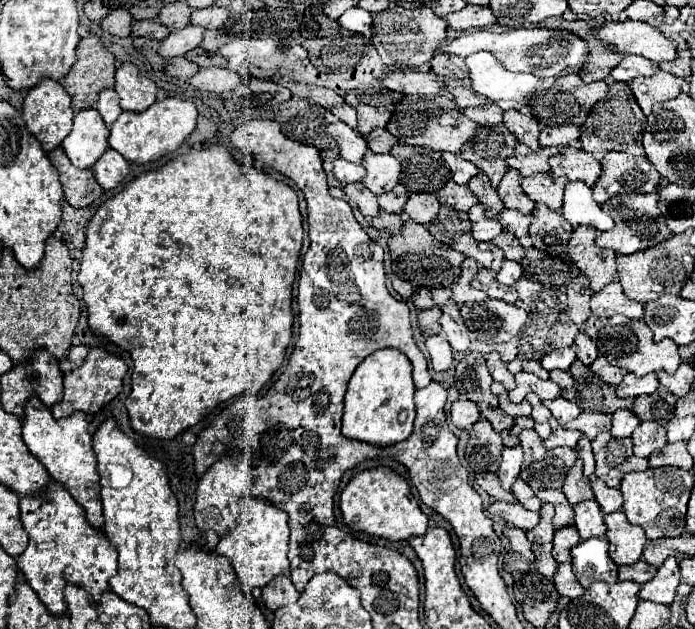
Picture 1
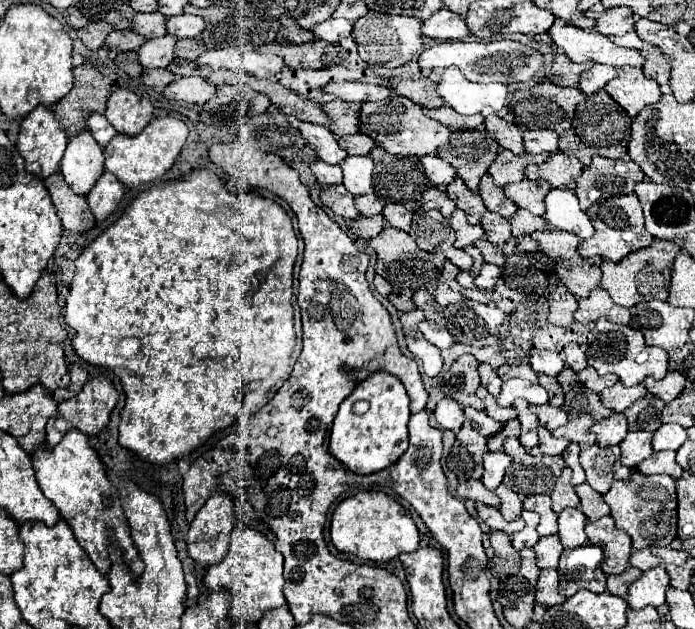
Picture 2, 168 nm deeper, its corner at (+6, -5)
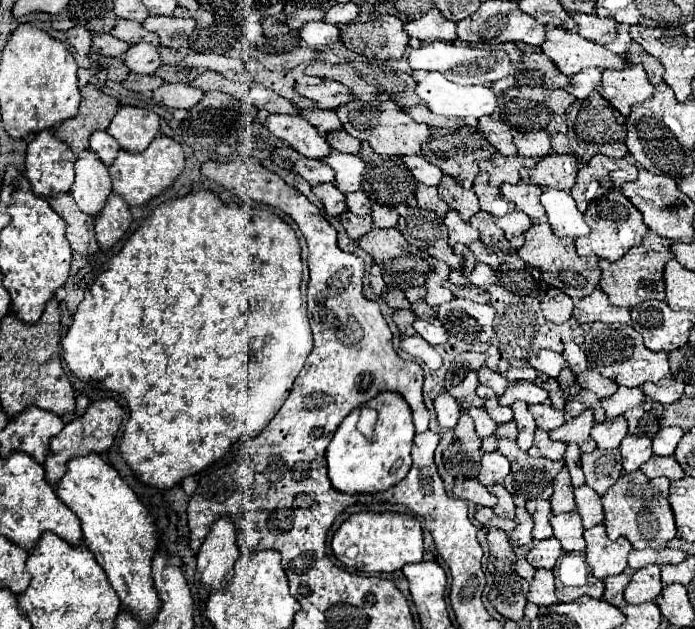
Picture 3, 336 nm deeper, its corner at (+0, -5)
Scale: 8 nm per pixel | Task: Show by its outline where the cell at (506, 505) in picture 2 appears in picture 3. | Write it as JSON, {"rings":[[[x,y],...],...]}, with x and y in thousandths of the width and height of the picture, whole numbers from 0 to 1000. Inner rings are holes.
{"rings":[[[714,769],[705,776],[705,782],[717,792],[717,801],[711,808],[711,814],[719,820],[719,824],[740,824],[740,798],[737,798],[737,789],[734,782],[725,776],[725,769]]]}

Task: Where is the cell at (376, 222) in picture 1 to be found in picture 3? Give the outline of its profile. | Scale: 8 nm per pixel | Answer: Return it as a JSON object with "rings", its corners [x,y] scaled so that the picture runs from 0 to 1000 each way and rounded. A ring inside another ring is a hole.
{"rings":[[[495,337],[486,347],[489,347],[489,356],[495,359],[498,372],[506,382],[515,382],[515,378],[521,378],[524,372],[529,372],[535,366],[535,347],[532,343],[512,343],[506,337]]]}

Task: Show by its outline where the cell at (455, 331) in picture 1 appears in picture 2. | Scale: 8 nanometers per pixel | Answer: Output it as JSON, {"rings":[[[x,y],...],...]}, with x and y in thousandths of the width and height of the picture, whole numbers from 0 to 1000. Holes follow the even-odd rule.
{"rings":[[[619,509],[604,512],[604,515],[601,515],[601,525],[610,531],[610,537],[613,537],[616,544],[622,544],[624,550],[630,550],[633,556],[642,556],[642,553],[647,553],[647,550],[653,547],[650,531],[647,531],[639,518],[630,518],[630,515],[619,512]]]}

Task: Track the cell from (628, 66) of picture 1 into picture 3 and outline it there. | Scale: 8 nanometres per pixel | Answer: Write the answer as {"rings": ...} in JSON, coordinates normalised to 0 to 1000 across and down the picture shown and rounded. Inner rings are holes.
{"rings":[[[846,108],[846,111],[837,111],[835,118],[820,121],[820,134],[814,137],[814,146],[832,159],[846,156],[849,146],[863,134],[863,118],[866,118],[866,111]]]}

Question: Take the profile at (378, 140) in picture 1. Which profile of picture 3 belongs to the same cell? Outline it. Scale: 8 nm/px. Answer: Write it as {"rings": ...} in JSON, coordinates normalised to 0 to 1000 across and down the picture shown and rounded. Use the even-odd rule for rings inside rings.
{"rings":[[[481,207],[466,213],[466,219],[475,226],[475,232],[486,242],[498,242],[498,245],[515,245],[518,242],[518,223],[498,213],[495,207]]]}

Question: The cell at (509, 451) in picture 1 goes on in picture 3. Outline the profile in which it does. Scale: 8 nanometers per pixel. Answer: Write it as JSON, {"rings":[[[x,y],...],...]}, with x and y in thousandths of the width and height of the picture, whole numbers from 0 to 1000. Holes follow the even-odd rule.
{"rings":[[[714,715],[714,719],[705,719],[705,722],[696,722],[694,725],[694,741],[691,741],[691,750],[688,750],[688,763],[705,776],[711,773],[714,766],[722,766],[734,750],[734,734]]]}

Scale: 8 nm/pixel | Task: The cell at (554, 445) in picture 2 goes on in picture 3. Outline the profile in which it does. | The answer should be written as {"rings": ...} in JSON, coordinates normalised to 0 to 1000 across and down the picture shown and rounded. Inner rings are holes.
{"rings":[[[771,684],[768,687],[768,709],[760,715],[763,725],[783,725],[788,731],[809,731],[814,715],[812,703],[797,703],[788,696],[788,687],[783,684]]]}

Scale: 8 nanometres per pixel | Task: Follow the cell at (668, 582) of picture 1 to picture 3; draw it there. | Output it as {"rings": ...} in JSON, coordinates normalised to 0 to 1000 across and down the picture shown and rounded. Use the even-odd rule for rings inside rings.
{"rings":[[[944,897],[927,900],[912,916],[906,919],[901,938],[898,938],[898,954],[906,960],[924,960],[924,957],[938,957],[947,951],[953,941],[953,925],[950,925],[950,903]]]}

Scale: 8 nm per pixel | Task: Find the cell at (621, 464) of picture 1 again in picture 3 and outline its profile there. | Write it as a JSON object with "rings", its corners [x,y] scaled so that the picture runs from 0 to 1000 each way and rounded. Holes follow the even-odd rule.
{"rings":[[[855,715],[837,722],[835,741],[843,757],[843,769],[863,789],[895,757],[895,734],[889,715]]]}

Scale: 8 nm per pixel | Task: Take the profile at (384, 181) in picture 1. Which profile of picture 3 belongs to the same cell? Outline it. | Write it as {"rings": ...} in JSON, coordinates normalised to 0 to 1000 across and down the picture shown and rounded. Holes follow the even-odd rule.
{"rings":[[[478,242],[472,251],[463,251],[466,261],[472,261],[481,270],[481,293],[492,305],[509,305],[521,302],[521,283],[524,283],[524,258],[518,248]]]}

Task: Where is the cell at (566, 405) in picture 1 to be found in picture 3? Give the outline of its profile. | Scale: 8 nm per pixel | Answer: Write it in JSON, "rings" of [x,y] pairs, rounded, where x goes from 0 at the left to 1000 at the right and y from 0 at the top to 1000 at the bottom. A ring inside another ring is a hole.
{"rings":[[[771,642],[771,645],[760,645],[763,658],[771,668],[771,677],[791,687],[797,680],[803,680],[806,674],[812,674],[812,658],[806,652],[797,652],[791,642]]]}

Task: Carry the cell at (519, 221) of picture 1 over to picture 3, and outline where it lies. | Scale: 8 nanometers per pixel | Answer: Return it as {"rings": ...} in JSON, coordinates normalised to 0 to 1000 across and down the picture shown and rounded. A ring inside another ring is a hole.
{"rings":[[[688,337],[676,347],[676,356],[691,369],[691,382],[699,391],[711,391],[714,385],[719,385],[725,378],[725,369],[714,359],[711,347],[702,337]]]}

